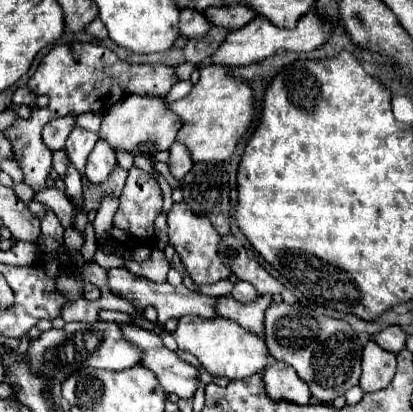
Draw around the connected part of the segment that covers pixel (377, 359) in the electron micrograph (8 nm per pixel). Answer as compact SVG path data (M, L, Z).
M368 340L364 344L364 354L362 354L362 376L360 376L362 390L364 392L382 390L390 384L394 374L396 374L396 354Z

